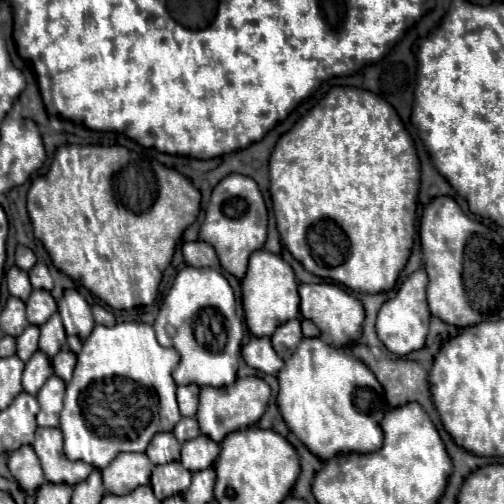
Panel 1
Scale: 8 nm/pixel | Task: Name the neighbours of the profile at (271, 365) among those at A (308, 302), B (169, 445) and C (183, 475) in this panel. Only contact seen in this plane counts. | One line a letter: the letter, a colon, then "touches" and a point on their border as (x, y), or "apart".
A: apart
B: apart
C: apart

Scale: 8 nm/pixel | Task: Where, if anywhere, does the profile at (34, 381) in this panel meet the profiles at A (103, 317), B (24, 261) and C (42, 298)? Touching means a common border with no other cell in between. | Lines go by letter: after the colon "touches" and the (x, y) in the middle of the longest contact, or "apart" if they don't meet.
A: apart
B: apart
C: apart

